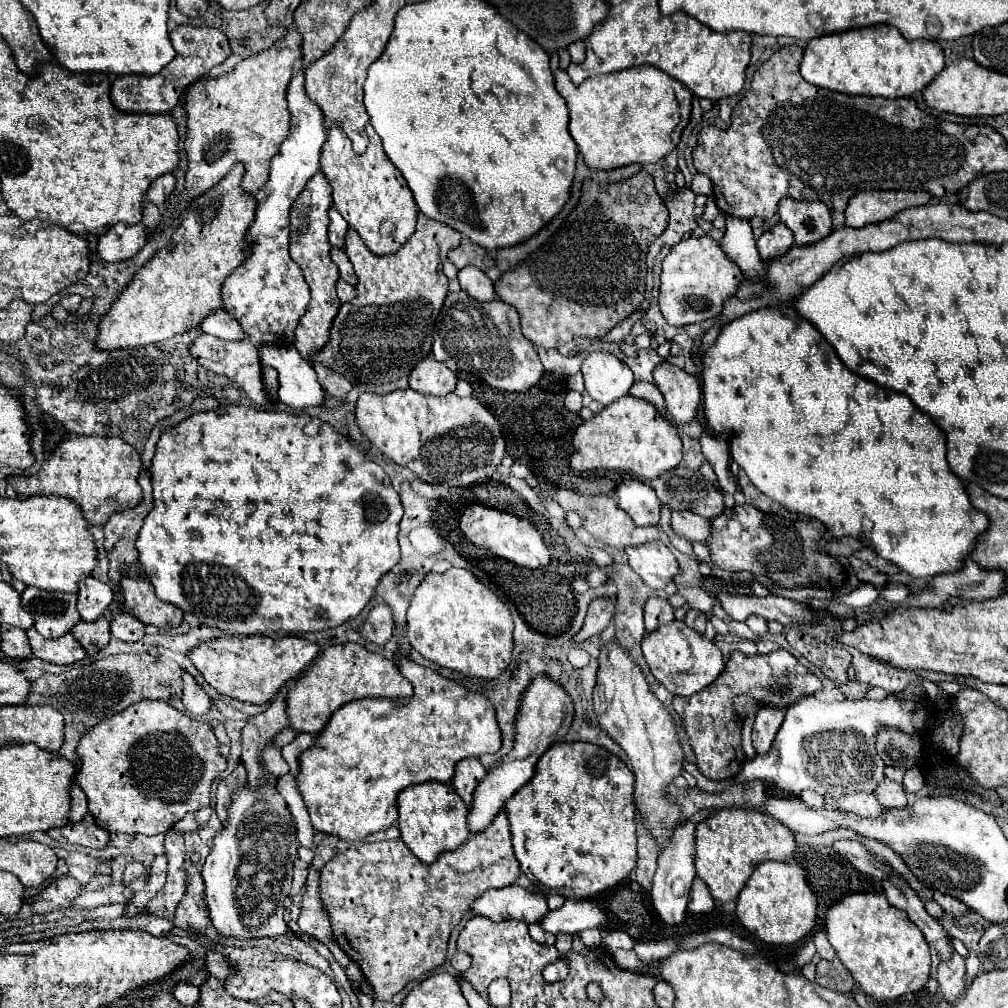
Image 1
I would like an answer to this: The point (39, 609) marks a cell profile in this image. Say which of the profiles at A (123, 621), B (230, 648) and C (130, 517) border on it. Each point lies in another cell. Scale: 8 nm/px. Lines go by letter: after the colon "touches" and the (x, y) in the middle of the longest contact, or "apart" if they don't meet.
A: apart
B: apart
C: apart

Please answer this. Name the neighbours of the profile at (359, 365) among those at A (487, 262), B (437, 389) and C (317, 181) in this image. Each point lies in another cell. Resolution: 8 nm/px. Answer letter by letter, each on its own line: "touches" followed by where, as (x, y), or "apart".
A: touches (453, 247)
B: touches (417, 362)
C: touches (329, 334)

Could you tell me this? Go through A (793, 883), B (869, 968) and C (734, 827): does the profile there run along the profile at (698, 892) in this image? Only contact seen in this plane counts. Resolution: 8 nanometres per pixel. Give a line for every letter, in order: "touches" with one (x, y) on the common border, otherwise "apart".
A: apart
B: apart
C: touches (706, 886)

